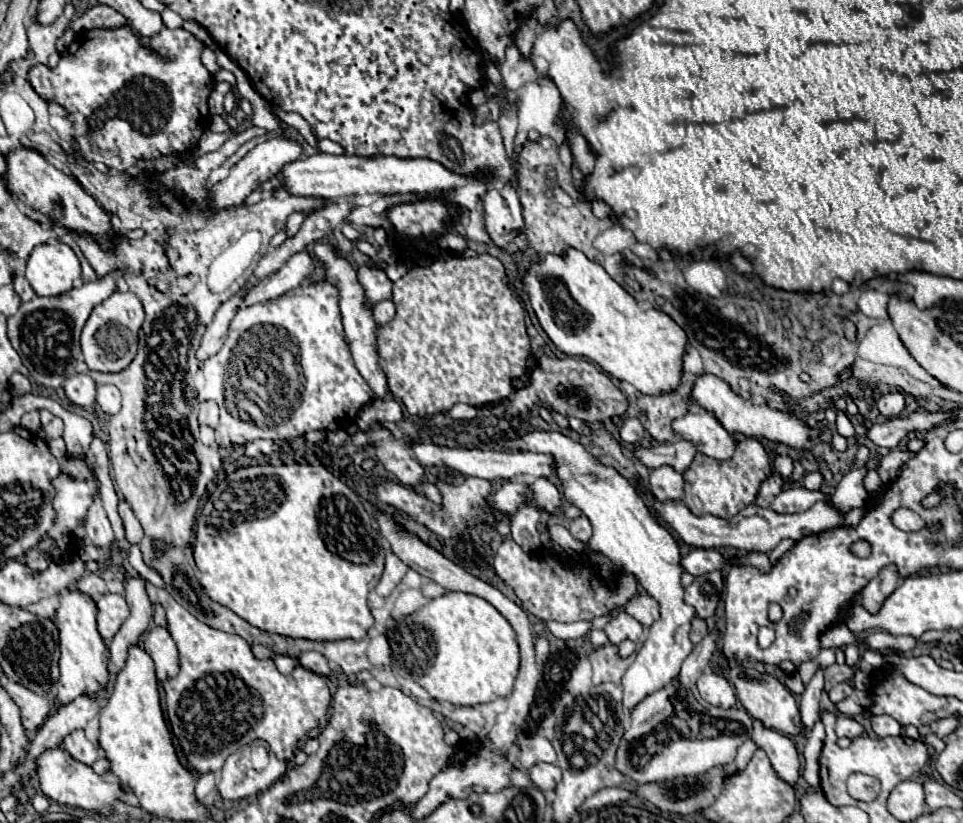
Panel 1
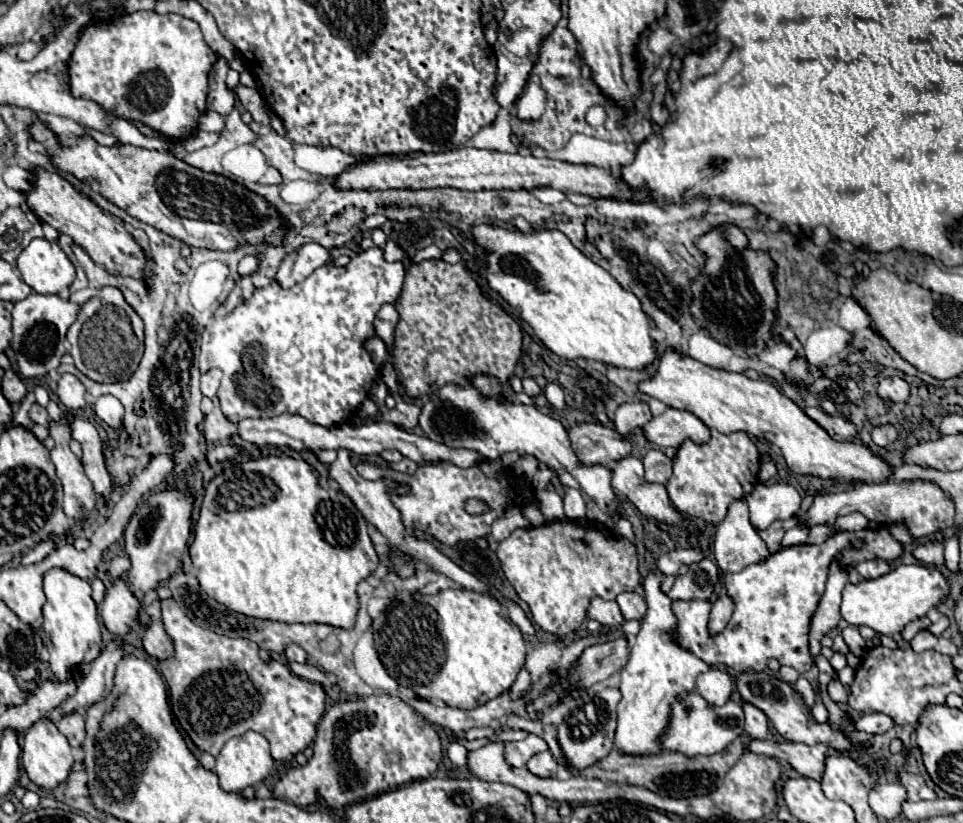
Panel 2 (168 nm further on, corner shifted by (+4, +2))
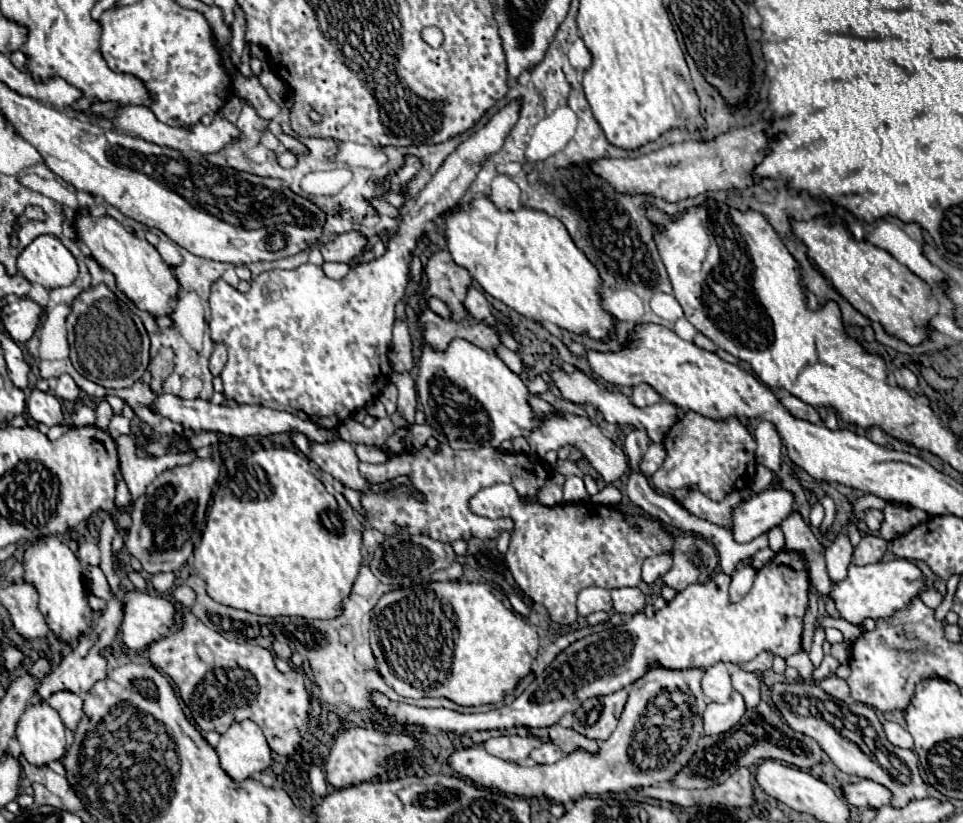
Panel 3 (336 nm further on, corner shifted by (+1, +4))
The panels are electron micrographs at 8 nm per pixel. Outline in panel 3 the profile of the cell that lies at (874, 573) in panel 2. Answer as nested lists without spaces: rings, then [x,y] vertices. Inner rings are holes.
[[[863,536],[859,546],[853,548],[853,560],[859,566],[879,562],[885,554],[885,548],[887,548],[887,542],[881,536]]]

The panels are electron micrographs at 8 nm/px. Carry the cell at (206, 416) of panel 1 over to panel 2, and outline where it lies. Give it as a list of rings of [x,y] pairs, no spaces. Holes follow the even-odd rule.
[[[210,370],[206,374],[202,374],[202,384],[200,384],[200,390],[206,398],[214,398],[216,392],[218,392],[218,386],[220,386],[220,378],[222,378],[222,372],[220,370]]]

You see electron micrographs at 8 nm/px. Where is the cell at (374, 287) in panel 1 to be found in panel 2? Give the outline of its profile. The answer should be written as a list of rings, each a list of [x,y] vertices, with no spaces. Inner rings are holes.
[[[374,246],[370,250],[364,250],[364,252],[356,254],[350,260],[350,264],[344,266],[344,268],[336,268],[334,264],[320,266],[304,282],[300,282],[300,284],[296,284],[288,290],[282,290],[276,282],[272,282],[264,288],[256,288],[252,298],[242,302],[240,306],[236,306],[230,314],[212,316],[212,320],[208,322],[208,326],[204,328],[204,334],[202,334],[202,354],[198,358],[198,364],[200,364],[202,374],[212,370],[212,368],[218,368],[218,370],[224,372],[222,374],[222,384],[220,384],[220,390],[218,390],[218,400],[220,400],[220,408],[222,408],[224,416],[232,424],[240,422],[240,418],[274,418],[276,414],[300,414],[308,422],[320,424],[320,426],[326,426],[326,428],[350,422],[352,416],[358,412],[358,406],[368,398],[368,390],[370,390],[372,382],[378,376],[378,366],[372,362],[370,354],[362,348],[362,344],[368,336],[374,336],[372,322],[374,322],[374,316],[380,310],[380,306],[386,304],[386,302],[392,302],[392,304],[396,302],[396,298],[400,294],[400,288],[402,288],[402,280],[404,280],[404,264],[402,262],[386,262],[384,256],[382,256],[382,250]]]

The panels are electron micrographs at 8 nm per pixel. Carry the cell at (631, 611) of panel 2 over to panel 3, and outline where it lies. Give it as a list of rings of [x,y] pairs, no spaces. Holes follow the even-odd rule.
[[[615,588],[611,590],[613,596],[613,610],[617,614],[637,614],[645,606],[645,596],[639,588]]]

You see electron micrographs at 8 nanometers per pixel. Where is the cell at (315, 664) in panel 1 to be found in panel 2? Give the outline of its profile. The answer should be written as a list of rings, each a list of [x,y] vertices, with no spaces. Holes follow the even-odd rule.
[[[296,644],[288,646],[284,654],[286,654],[286,658],[288,658],[290,662],[300,662],[300,664],[304,664],[304,662],[308,660],[308,654],[304,654],[304,650],[302,650],[300,646],[296,646]]]

